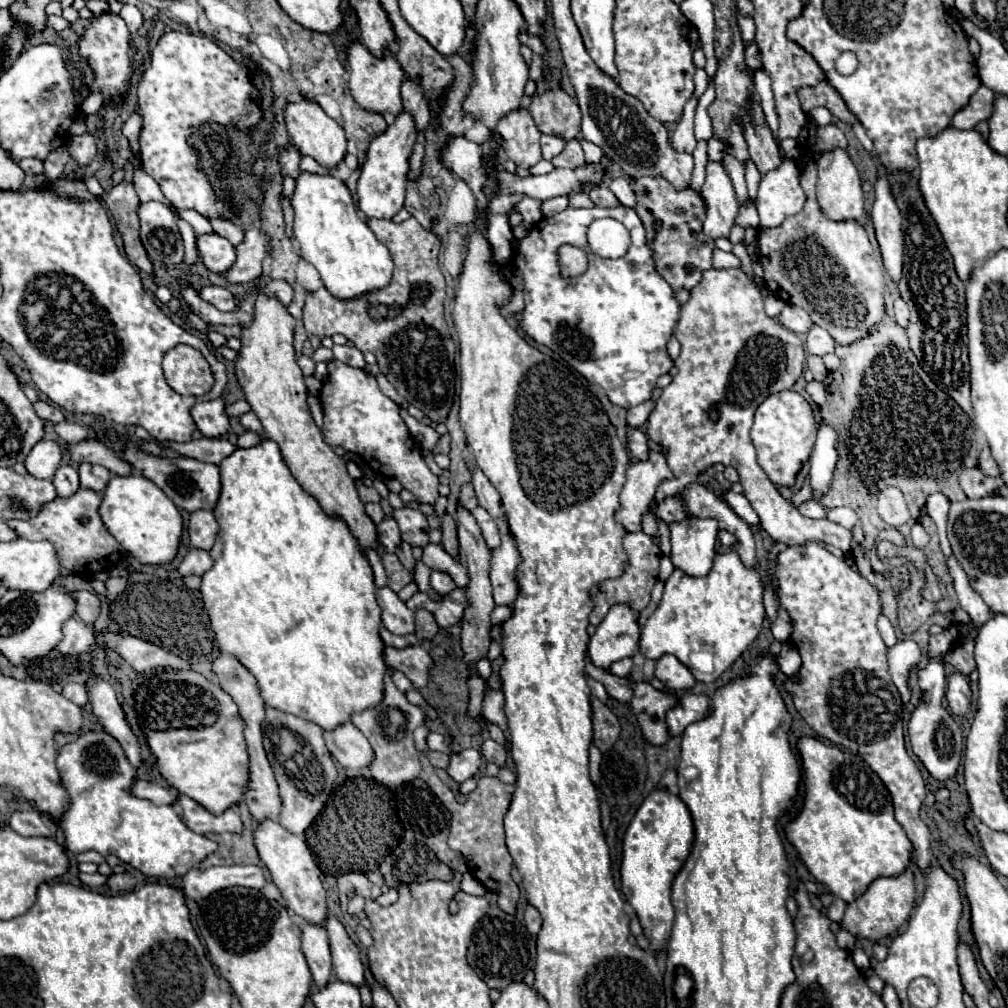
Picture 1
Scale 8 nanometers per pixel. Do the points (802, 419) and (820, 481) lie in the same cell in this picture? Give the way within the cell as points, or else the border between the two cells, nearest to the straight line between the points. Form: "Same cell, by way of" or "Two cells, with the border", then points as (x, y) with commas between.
Two cells, with the border (809, 460), (810, 455), (812, 454), (812, 449), (814, 448), (816, 442), (818, 425)

